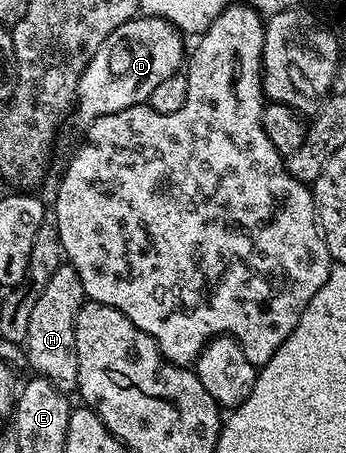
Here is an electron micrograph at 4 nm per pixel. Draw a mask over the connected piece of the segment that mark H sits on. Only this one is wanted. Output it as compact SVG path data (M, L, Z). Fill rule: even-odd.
M62 263L55 275L47 279L47 287L43 287L39 299L35 299L31 323L27 326L27 339L23 343L32 372L38 377L47 378L66 395L72 394L77 387L79 359L75 347L75 319L86 300L83 283L79 283L79 275L72 265Z

